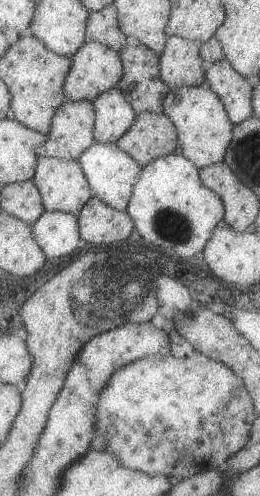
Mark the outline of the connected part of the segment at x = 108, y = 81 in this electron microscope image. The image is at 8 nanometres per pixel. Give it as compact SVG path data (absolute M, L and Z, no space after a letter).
M88 40L72 57L73 65L65 80L65 92L70 101L92 100L118 87L125 68L119 51Z

